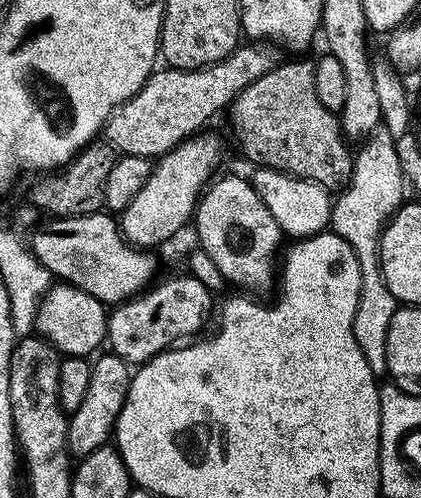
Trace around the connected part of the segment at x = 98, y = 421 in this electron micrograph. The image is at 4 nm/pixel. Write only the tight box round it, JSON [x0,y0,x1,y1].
[68,354,134,458]

